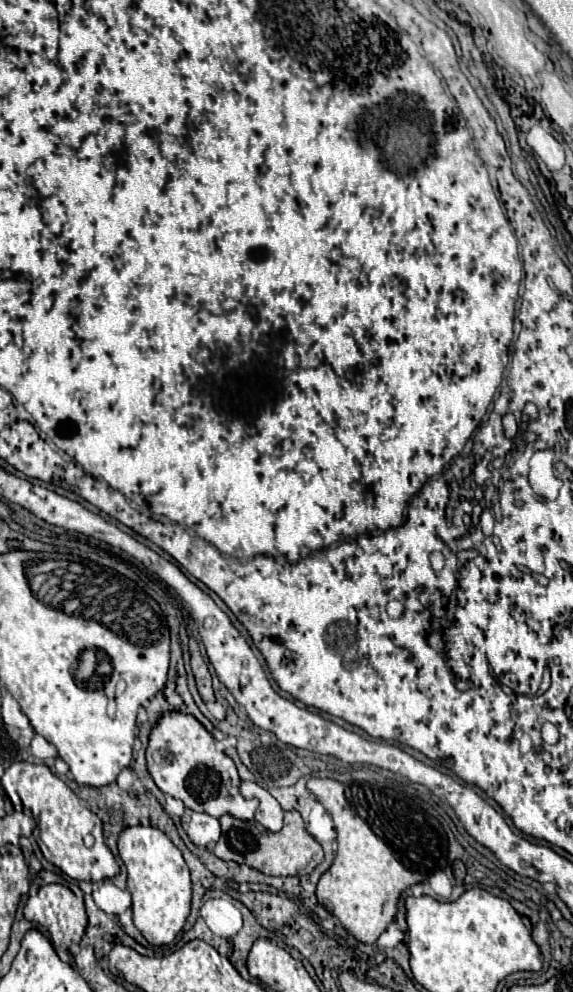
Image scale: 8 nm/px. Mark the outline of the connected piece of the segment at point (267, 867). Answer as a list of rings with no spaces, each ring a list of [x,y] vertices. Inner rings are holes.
[[[296,810],[286,812],[284,828],[278,834],[266,832],[266,828],[262,828],[258,822],[234,820],[232,816],[222,816],[220,824],[222,836],[212,850],[220,860],[248,864],[250,868],[268,876],[306,876],[324,860],[322,846],[306,832],[302,816]]]

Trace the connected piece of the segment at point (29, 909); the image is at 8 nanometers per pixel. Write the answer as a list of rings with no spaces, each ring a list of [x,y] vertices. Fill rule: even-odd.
[[[62,884],[42,886],[36,896],[28,898],[28,902],[24,906],[24,916],[26,916],[26,920],[44,926],[50,932],[54,948],[58,948],[58,950],[68,950],[72,944],[78,944],[88,926],[84,900],[78,898],[70,888],[66,888]]]

